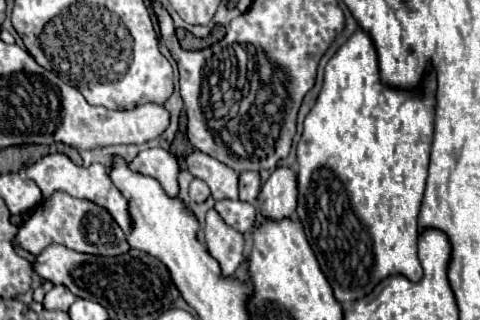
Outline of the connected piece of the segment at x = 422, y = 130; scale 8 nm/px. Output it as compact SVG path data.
M357 29L325 65L321 93L305 117L303 135L297 145L297 215L339 303L353 303L361 299L389 275L405 275L409 281L421 281L423 277L423 269L417 259L417 215L425 193L429 149L433 139L433 91L433 75L425 79L419 91L385 87L379 79L375 47L369 35L361 29Z

